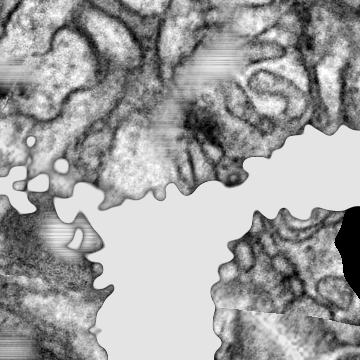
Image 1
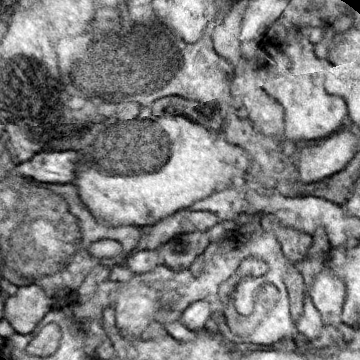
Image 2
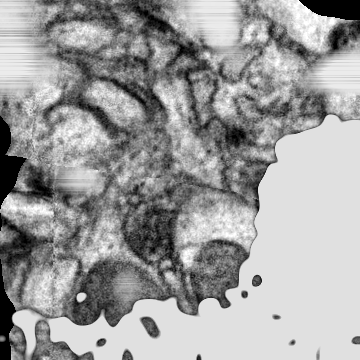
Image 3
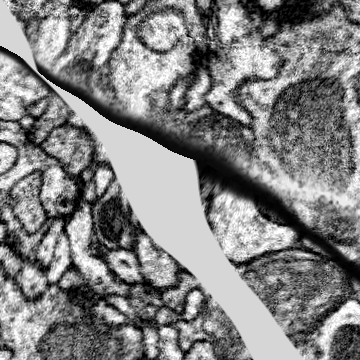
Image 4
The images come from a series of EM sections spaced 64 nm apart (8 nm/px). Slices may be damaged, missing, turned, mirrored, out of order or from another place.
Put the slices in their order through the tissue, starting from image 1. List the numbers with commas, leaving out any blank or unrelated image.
1, 2, 3, 4

